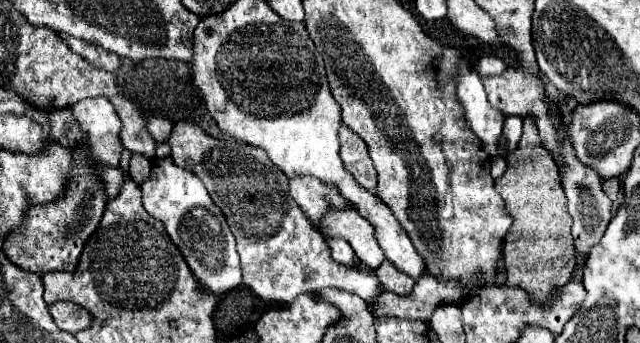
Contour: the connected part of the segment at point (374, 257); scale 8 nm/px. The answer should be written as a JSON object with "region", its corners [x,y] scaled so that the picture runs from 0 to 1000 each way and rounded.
{"region":[[[544,609],[534,621],[516,621],[509,633],[509,668],[528,679],[538,703],[544,703],[556,738],[556,749],[578,784],[591,784],[603,743],[588,703],[588,668],[569,638],[559,615]]]}

